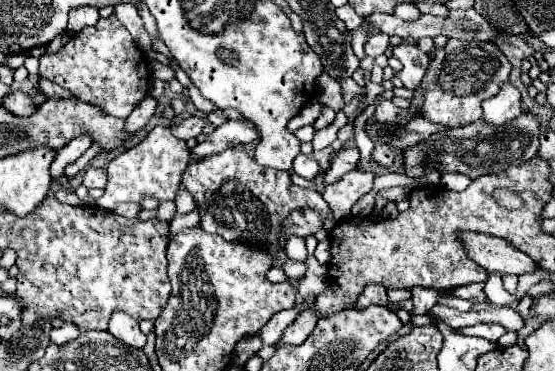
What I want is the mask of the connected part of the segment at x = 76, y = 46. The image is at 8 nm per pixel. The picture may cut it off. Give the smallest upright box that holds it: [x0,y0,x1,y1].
[39,18,149,118]

